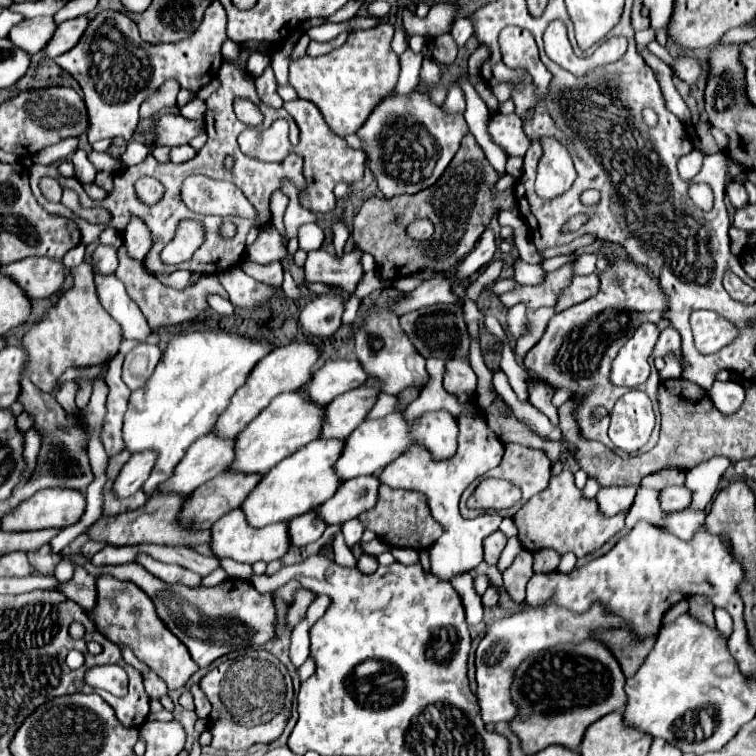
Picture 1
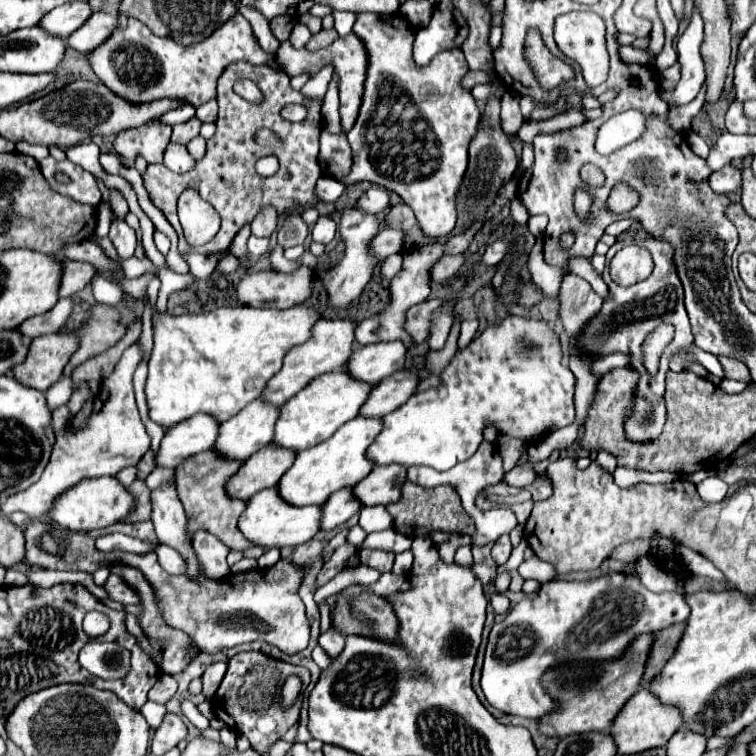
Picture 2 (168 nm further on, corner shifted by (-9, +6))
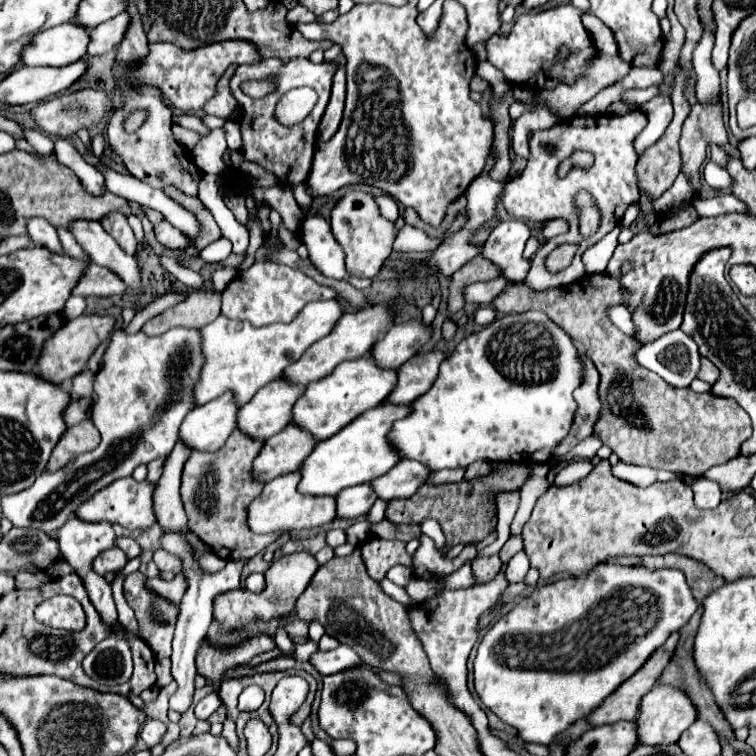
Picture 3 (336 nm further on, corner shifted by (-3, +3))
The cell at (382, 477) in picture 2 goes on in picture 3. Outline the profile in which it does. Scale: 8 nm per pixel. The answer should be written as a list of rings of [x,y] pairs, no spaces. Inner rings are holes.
[[[403,458],[401,464],[397,464],[397,468],[391,468],[385,476],[373,480],[371,486],[377,492],[377,496],[383,500],[409,498],[419,490],[419,486],[425,484],[429,476],[431,470],[427,466],[423,466],[417,460]]]

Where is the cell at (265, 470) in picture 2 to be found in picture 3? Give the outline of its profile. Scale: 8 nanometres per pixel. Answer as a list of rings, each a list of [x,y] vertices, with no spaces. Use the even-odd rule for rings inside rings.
[[[297,424],[285,426],[277,436],[265,442],[261,454],[253,462],[253,476],[259,482],[269,482],[281,474],[299,470],[315,444],[317,440],[305,428]]]

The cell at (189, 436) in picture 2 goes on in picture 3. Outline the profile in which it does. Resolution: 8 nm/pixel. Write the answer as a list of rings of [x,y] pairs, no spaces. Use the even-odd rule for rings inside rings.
[[[225,392],[225,396],[219,396],[217,400],[211,400],[209,404],[203,404],[201,408],[193,408],[187,418],[181,424],[181,440],[189,444],[193,450],[217,450],[225,444],[225,440],[231,436],[231,432],[237,428],[237,400],[233,400],[233,392]]]

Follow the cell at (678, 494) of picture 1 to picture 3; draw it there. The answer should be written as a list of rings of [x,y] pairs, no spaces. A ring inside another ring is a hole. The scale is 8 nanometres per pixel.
[[[699,478],[693,484],[693,494],[695,494],[695,506],[701,510],[709,510],[709,508],[717,508],[721,502],[721,490],[715,482],[707,480],[707,478]]]

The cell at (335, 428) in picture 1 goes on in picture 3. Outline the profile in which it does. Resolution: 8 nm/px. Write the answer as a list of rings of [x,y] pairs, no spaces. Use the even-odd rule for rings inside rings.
[[[429,350],[429,352],[419,352],[417,356],[407,360],[397,370],[399,382],[387,400],[393,404],[411,404],[419,396],[423,396],[437,380],[439,366],[445,358],[447,358],[445,352]]]

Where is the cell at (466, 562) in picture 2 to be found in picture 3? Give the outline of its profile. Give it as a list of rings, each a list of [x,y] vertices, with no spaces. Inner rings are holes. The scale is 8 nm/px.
[[[433,518],[423,520],[423,522],[421,522],[421,532],[427,534],[427,536],[435,542],[437,550],[443,550],[443,548],[445,548],[445,536],[443,536],[441,526],[437,524],[437,520],[433,520]]]

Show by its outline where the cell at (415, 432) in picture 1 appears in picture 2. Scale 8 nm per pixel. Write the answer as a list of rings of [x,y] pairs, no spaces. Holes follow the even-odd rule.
[[[509,315],[499,325],[487,327],[465,351],[459,351],[453,357],[441,373],[441,379],[443,383],[439,387],[411,395],[407,403],[383,417],[383,433],[379,433],[379,437],[371,443],[371,449],[367,449],[367,457],[371,457],[375,465],[427,465],[437,471],[447,471],[477,451],[483,441],[483,427],[487,421],[493,421],[499,431],[529,443],[545,435],[549,427],[561,429],[575,421],[575,375],[569,369],[559,335],[549,329],[545,321]]]

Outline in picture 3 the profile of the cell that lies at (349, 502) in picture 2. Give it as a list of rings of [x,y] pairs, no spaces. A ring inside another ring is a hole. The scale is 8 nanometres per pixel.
[[[359,484],[353,488],[345,488],[337,494],[337,518],[359,518],[369,512],[377,494],[371,484]]]

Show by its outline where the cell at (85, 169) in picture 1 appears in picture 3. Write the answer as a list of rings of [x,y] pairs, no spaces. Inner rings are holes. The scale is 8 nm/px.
[[[21,124],[21,128],[23,128],[23,136],[25,136],[25,139],[37,152],[41,152],[41,154],[51,154],[53,152],[53,140],[47,138],[45,132],[41,132],[37,128],[23,126],[23,124]]]

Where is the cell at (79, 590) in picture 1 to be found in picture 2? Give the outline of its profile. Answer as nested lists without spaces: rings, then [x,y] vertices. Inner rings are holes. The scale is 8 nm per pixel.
[[[109,575],[109,579],[105,581],[103,589],[107,591],[107,595],[113,599],[113,601],[119,601],[119,603],[139,603],[139,595],[117,575]]]

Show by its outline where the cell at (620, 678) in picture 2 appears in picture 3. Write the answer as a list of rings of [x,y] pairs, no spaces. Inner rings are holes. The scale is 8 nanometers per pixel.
[[[673,632],[667,638],[667,642],[653,652],[653,656],[645,662],[645,666],[627,682],[623,682],[613,692],[613,696],[609,696],[595,712],[587,716],[587,720],[595,726],[603,726],[603,724],[613,724],[617,720],[637,718],[641,708],[641,698],[657,684],[657,676],[661,676],[661,672],[665,670],[665,664],[669,664],[671,654],[677,646],[677,636],[679,632]]]

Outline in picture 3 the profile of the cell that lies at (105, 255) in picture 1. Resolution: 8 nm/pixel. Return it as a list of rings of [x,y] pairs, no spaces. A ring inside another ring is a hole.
[[[109,212],[107,216],[101,218],[101,226],[105,228],[105,232],[109,232],[119,242],[119,246],[127,254],[135,254],[137,240],[135,240],[135,234],[133,234],[131,226],[127,224],[125,214],[121,214],[121,212]]]

